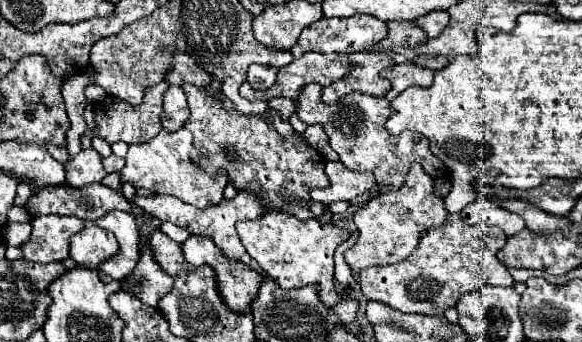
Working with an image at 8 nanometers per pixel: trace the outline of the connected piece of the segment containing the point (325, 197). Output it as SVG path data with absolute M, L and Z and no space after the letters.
M328 162L326 176L330 180L330 186L312 190L312 198L322 204L336 200L354 200L358 194L368 192L376 184L372 172L354 172L348 170L342 162Z

